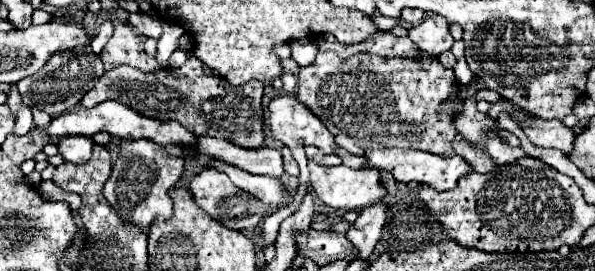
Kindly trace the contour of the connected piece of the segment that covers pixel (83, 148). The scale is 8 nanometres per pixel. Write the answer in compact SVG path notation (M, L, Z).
M89 137L59 139L59 143L57 143L59 155L61 155L65 161L75 163L75 165L81 165L81 163L89 161L89 157L91 157L91 147L93 147L93 141L91 141Z

